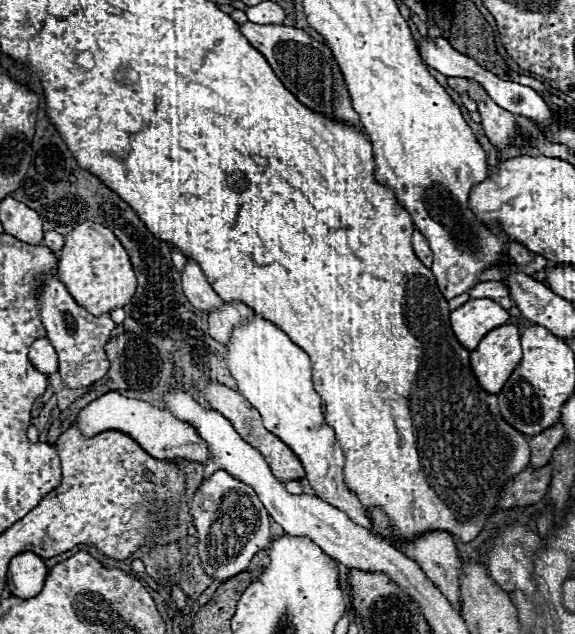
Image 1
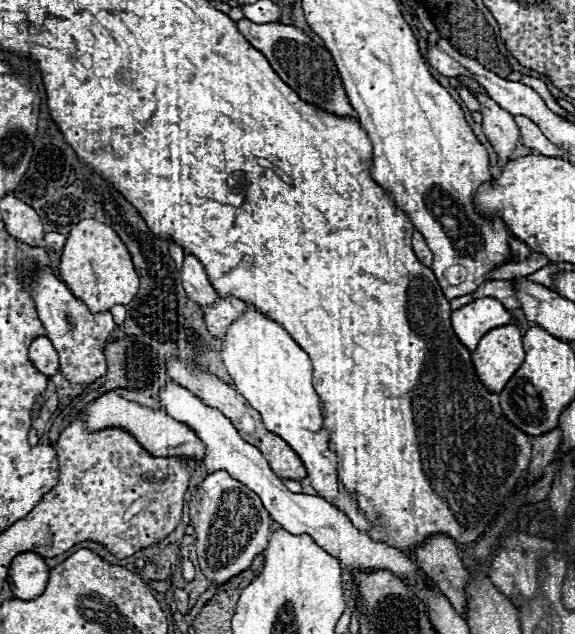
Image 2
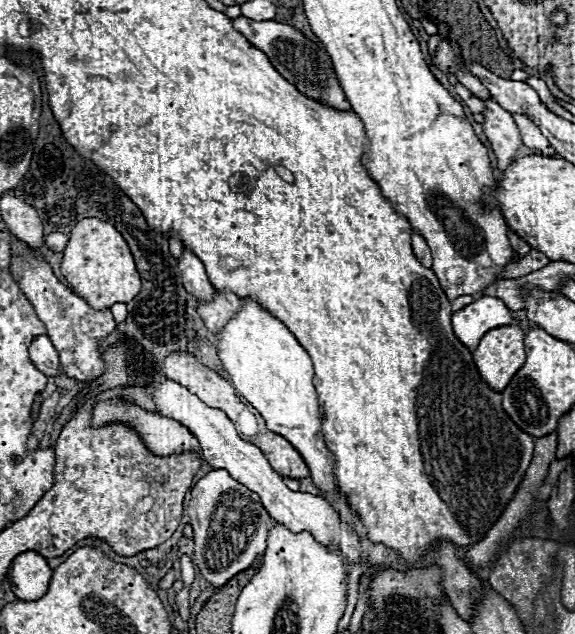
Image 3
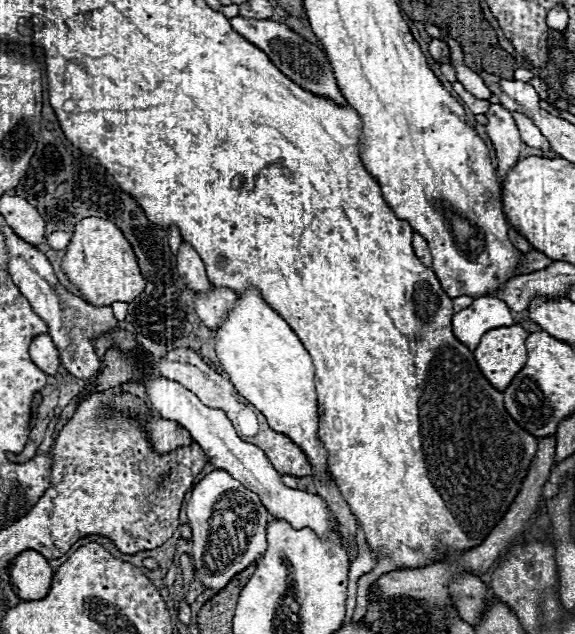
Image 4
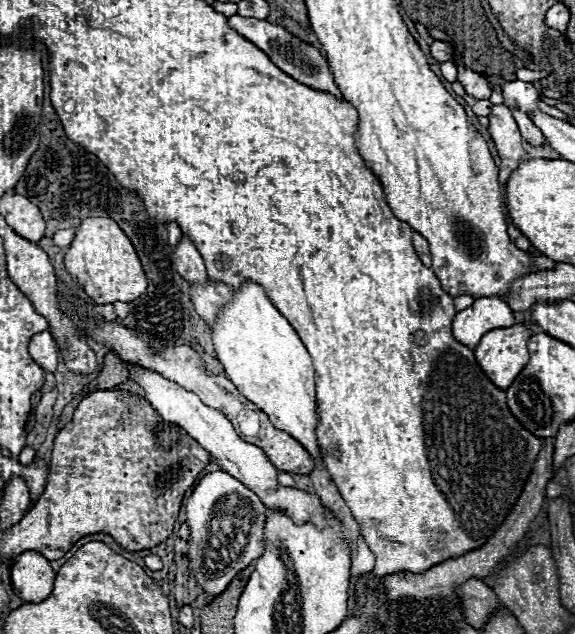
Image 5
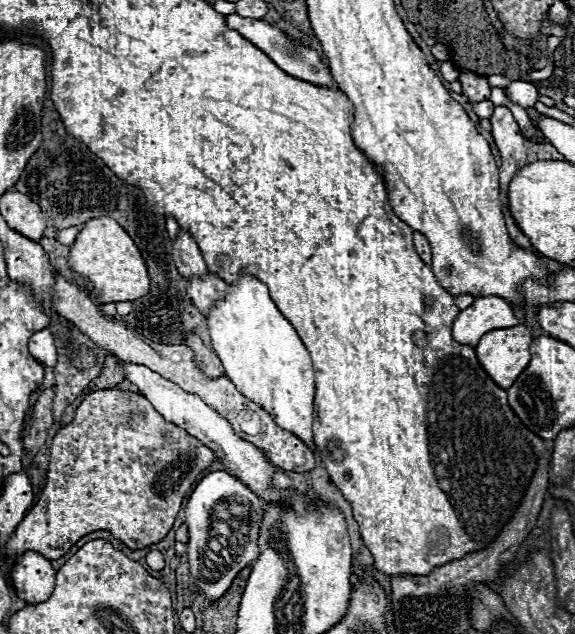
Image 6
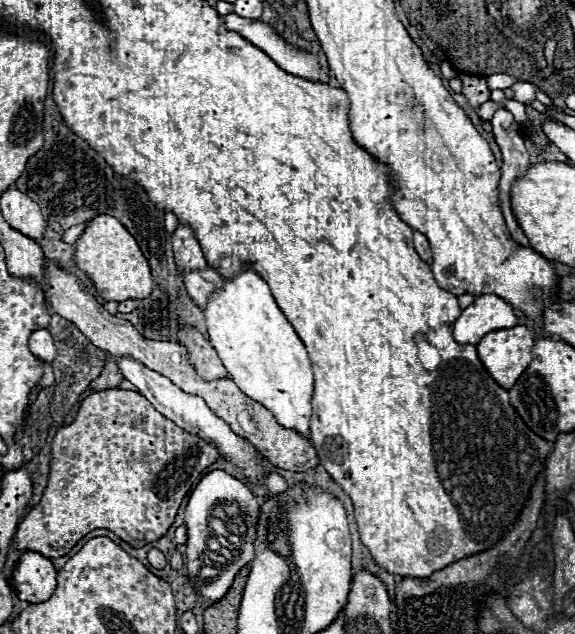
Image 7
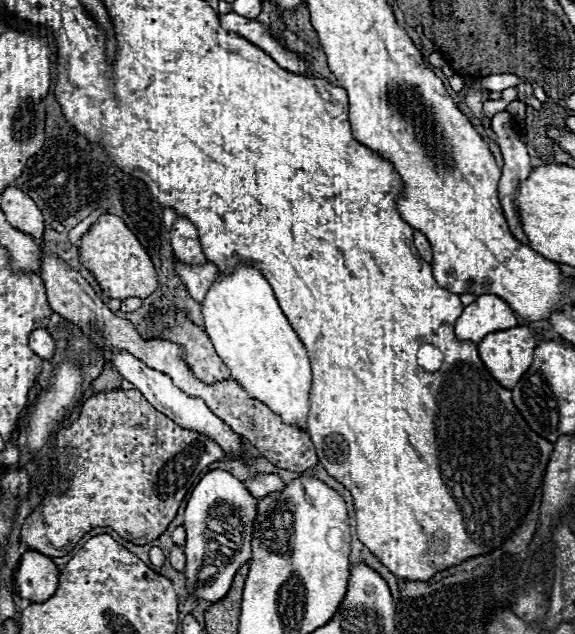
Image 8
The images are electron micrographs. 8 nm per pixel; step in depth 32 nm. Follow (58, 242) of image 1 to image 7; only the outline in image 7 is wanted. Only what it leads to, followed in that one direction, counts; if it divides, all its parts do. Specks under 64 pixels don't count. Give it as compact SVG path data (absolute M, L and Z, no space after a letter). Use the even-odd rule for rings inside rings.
M82 222L82 224L78 224L78 226L68 228L68 230L62 234L62 242L66 242L66 244L74 244L74 242L78 240L78 236L84 232L86 224L88 224L88 222Z

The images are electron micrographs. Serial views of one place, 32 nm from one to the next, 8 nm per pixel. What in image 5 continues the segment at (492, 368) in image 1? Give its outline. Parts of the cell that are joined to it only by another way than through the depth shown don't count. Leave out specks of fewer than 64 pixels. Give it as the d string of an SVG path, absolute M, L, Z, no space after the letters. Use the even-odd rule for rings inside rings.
M516 324L510 328L496 328L482 336L474 354L492 384L506 390L516 374L528 364L528 338L530 330Z

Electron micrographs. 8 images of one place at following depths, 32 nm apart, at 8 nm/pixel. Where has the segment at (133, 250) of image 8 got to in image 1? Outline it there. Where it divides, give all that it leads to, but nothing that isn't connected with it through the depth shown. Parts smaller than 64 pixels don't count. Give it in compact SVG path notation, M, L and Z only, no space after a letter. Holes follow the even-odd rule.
M84 222L76 226L68 236L60 256L58 278L64 282L72 298L84 306L92 316L108 314L114 308L126 306L136 290L136 276L130 258L118 238L106 226Z

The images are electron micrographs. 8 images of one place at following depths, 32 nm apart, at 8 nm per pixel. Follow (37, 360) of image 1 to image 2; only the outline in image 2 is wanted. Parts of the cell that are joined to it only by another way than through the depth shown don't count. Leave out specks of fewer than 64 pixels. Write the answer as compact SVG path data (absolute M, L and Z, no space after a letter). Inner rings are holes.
M40 336L30 344L30 360L46 376L58 372L58 354L46 336Z

